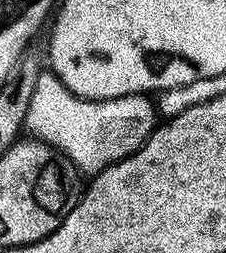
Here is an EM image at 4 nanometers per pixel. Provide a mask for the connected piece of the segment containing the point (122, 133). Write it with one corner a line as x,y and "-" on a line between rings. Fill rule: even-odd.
51,69
41,70
34,81
34,97
30,97
24,118
29,136
63,153
81,172
87,173
101,171
111,163
130,157
152,136
157,126
157,108
147,94
117,99
78,99
73,91
64,88

